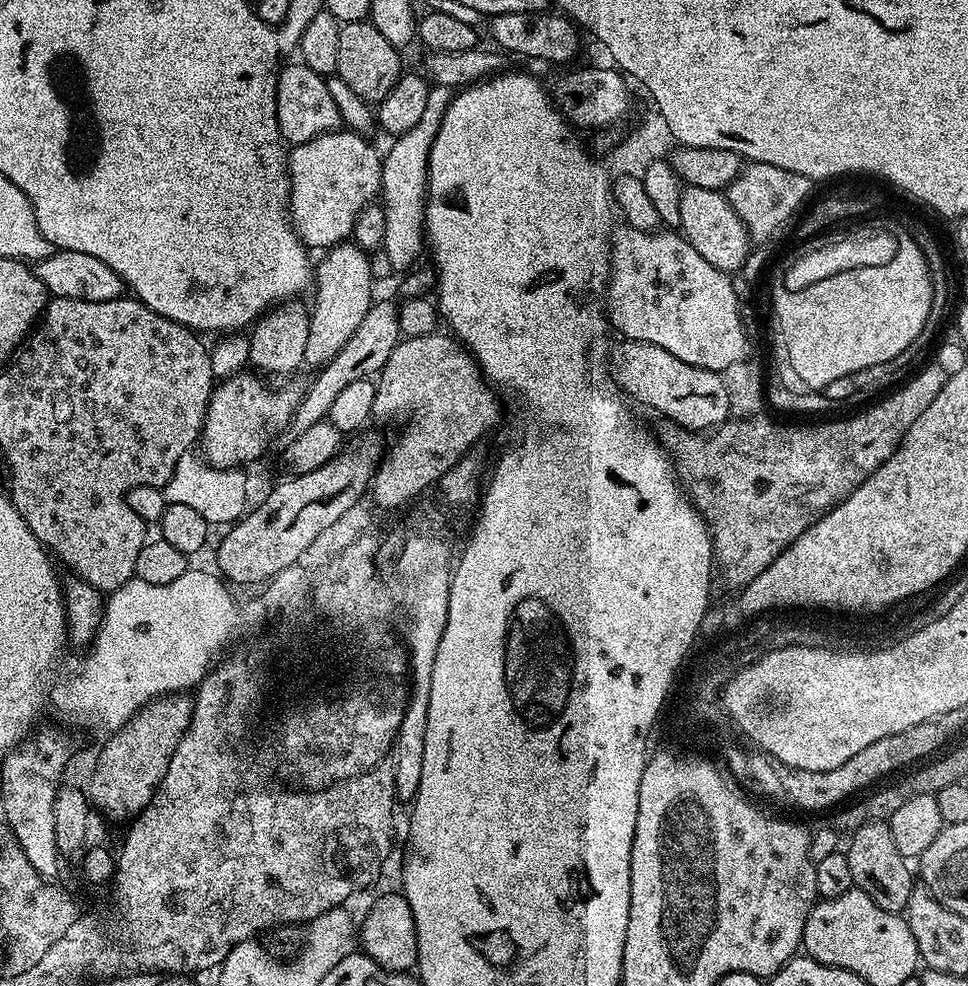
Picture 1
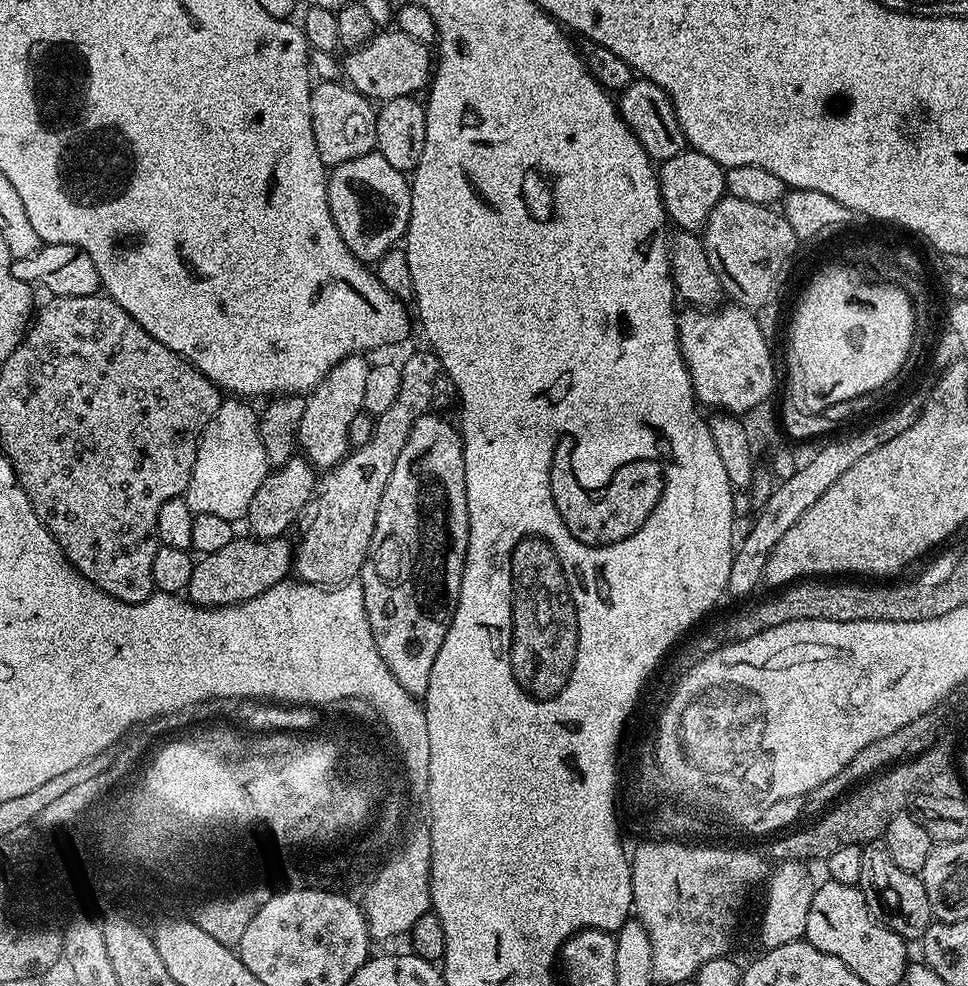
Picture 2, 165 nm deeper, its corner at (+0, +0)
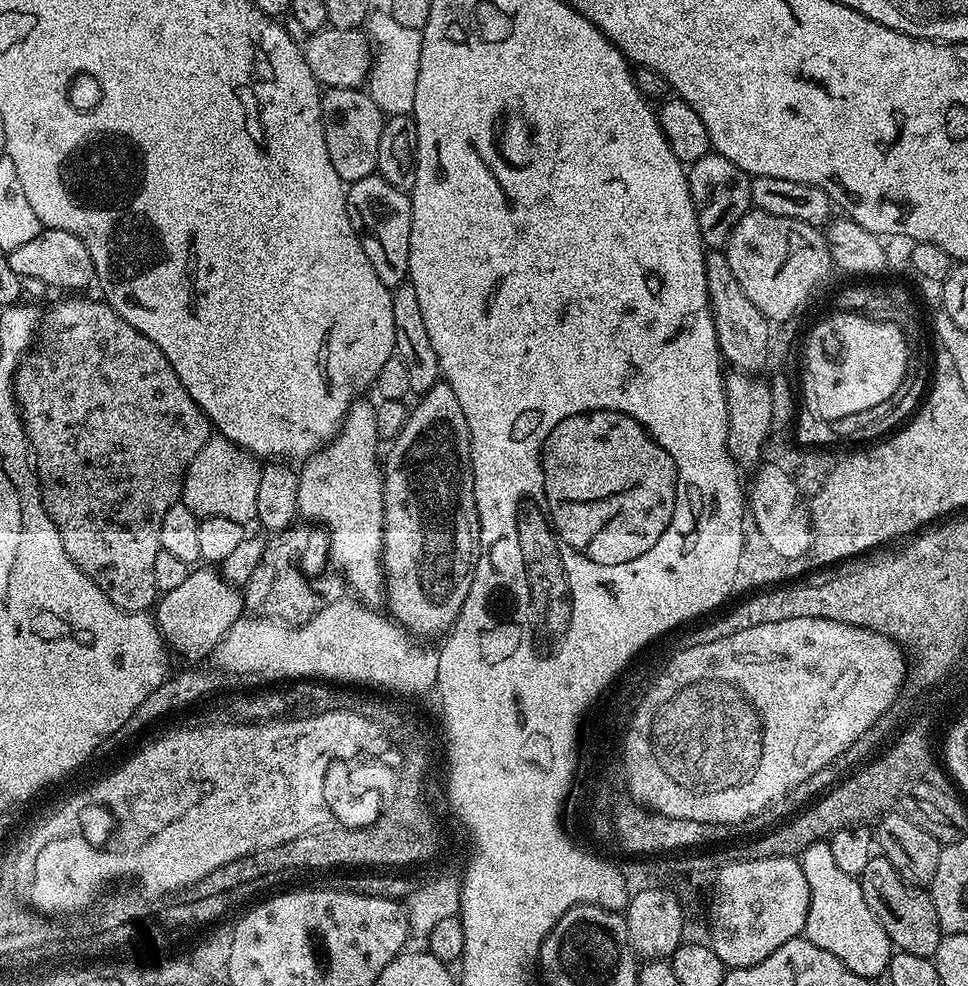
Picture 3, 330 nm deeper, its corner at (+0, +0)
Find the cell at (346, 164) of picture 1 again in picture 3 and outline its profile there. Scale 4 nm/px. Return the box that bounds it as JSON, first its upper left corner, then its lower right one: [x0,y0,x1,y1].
[344,174,412,290]

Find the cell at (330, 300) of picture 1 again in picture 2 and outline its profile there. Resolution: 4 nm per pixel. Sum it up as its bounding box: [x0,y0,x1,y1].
[298,354,370,470]

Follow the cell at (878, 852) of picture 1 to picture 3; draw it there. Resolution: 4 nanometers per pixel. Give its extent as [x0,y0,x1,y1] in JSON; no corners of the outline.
[858,854,942,958]

